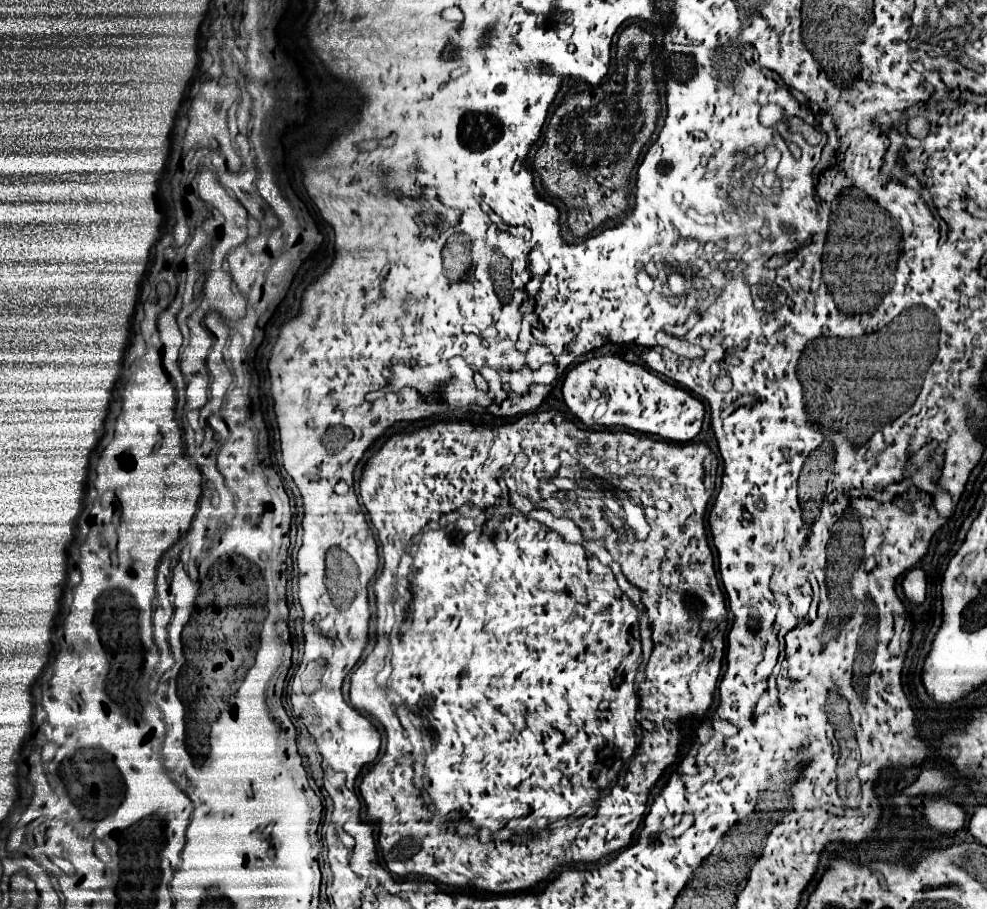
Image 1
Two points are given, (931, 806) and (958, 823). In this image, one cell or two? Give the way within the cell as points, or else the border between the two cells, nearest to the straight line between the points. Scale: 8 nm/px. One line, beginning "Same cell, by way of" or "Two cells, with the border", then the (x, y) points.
Same cell, by way of (945, 818)

